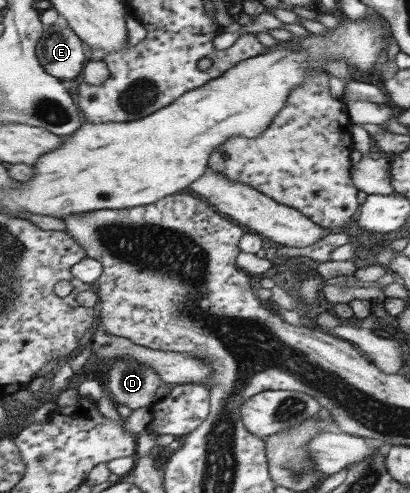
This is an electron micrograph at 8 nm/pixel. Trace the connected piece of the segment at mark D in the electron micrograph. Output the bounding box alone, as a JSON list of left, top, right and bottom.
[108,357,165,410]

